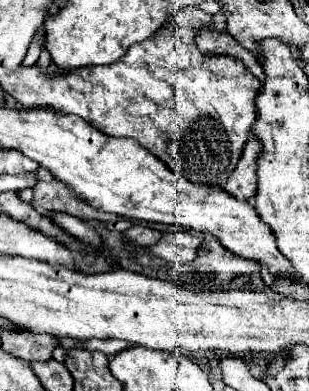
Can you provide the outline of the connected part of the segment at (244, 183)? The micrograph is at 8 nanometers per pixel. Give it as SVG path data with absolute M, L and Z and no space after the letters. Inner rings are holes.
M250 139L242 151L242 157L230 175L224 191L230 193L236 199L250 199L256 191L256 175L254 175L254 163L258 159L258 141Z

